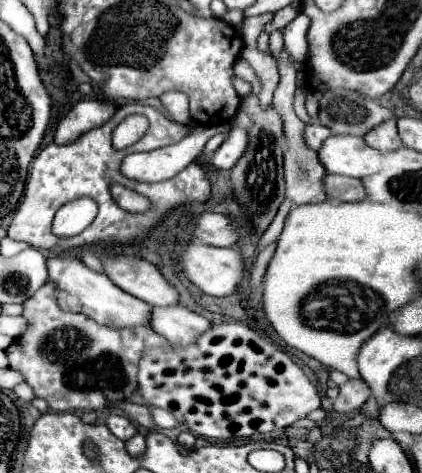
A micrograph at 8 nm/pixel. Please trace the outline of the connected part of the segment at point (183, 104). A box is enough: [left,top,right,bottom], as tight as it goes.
[160,92,190,122]

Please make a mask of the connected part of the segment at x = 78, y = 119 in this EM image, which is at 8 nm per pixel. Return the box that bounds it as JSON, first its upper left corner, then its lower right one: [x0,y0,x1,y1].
[54,100,118,146]

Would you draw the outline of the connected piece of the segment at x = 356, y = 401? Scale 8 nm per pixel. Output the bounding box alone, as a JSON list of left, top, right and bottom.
[334,380,370,414]

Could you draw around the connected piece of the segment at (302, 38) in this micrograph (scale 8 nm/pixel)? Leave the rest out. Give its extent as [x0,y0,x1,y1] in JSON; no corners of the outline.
[284,14,310,62]

